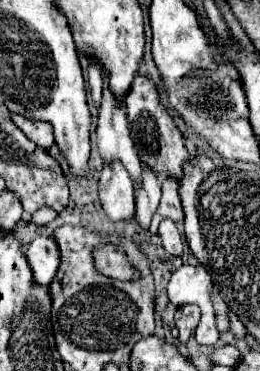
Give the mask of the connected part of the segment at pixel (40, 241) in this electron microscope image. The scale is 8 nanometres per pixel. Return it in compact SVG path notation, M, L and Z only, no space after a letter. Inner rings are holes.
M37 236L31 246L25 250L25 256L33 270L35 284L47 286L53 280L53 274L59 266L59 250L57 242L49 236Z

